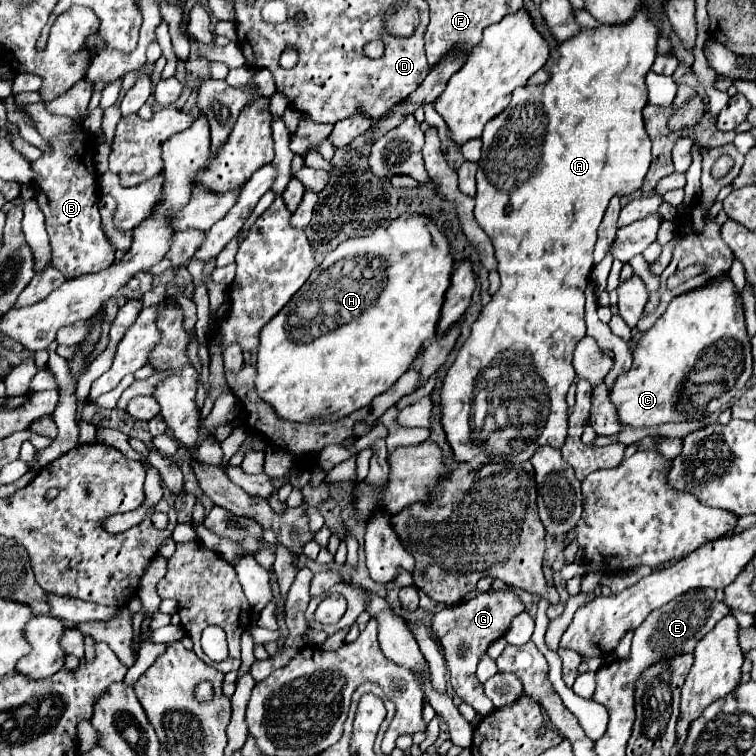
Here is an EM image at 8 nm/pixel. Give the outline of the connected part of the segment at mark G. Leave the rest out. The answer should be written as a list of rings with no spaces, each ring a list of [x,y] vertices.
[[[505,585],[501,589],[489,589],[485,593],[479,593],[467,601],[461,601],[461,605],[455,605],[453,609],[441,609],[433,615],[433,631],[441,639],[441,645],[445,649],[445,659],[447,659],[447,665],[451,671],[453,689],[465,703],[469,703],[483,717],[491,713],[493,703],[491,703],[491,699],[485,697],[483,685],[475,677],[477,663],[479,663],[481,655],[487,651],[487,647],[495,639],[499,639],[507,633],[511,619],[515,615],[519,615],[523,609],[525,609],[525,605],[519,599],[519,595],[509,585]]]

